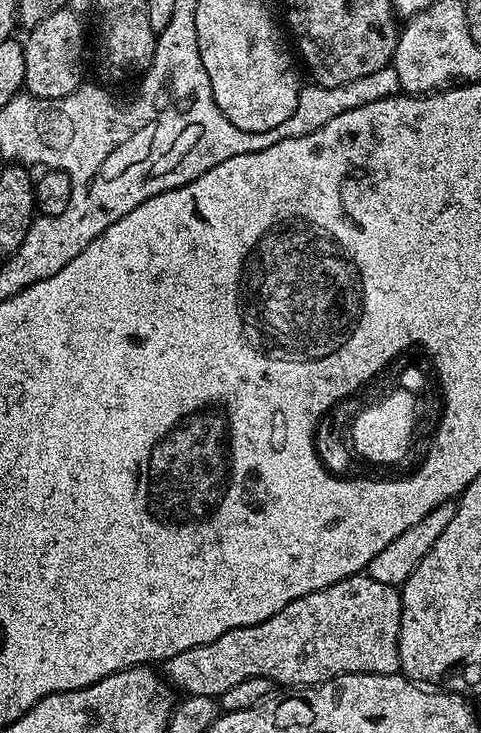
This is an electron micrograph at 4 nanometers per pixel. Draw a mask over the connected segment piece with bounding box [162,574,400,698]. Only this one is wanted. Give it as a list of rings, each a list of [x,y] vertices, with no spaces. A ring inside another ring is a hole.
[[[367,574],[351,576],[350,578],[342,578],[338,582],[334,582],[334,586],[326,586],[322,590],[314,590],[310,594],[306,594],[302,598],[298,598],[294,602],[290,602],[282,610],[278,610],[278,614],[274,614],[270,618],[266,618],[266,622],[258,622],[254,626],[242,626],[230,630],[226,634],[222,634],[222,638],[214,638],[214,642],[203,644],[202,646],[194,646],[190,650],[182,650],[182,654],[174,654],[170,659],[163,661],[162,672],[166,677],[169,685],[173,689],[179,690],[181,693],[189,696],[215,696],[219,697],[226,690],[230,690],[230,686],[234,686],[238,682],[242,682],[242,678],[270,678],[277,686],[286,687],[288,690],[300,690],[305,686],[315,686],[324,683],[325,680],[332,680],[336,676],[342,674],[350,674],[351,672],[369,672],[370,674],[396,674],[400,672],[400,655],[398,654],[398,638],[400,637],[400,593],[391,584],[383,584],[382,582],[374,582],[374,578],[370,578]]]

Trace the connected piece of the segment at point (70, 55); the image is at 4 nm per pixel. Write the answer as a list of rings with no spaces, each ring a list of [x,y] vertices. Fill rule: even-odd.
[[[67,6],[51,14],[27,33],[28,40],[23,41],[26,62],[23,91],[27,95],[36,96],[40,100],[57,100],[81,87],[83,80],[80,79],[84,76],[84,24],[80,20],[83,20],[81,13]]]

